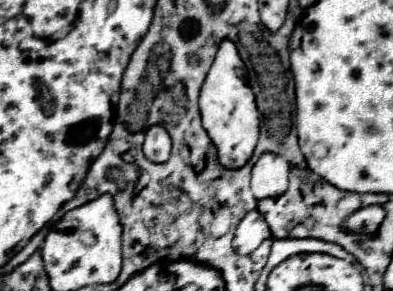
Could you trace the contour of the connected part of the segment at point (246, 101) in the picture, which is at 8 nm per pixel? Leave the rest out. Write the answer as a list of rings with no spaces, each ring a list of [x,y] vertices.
[[[222,40],[214,64],[200,90],[200,114],[202,126],[212,138],[218,150],[218,160],[224,168],[242,168],[252,156],[259,139],[262,114],[256,108],[256,98],[246,78],[248,72],[234,42]]]

